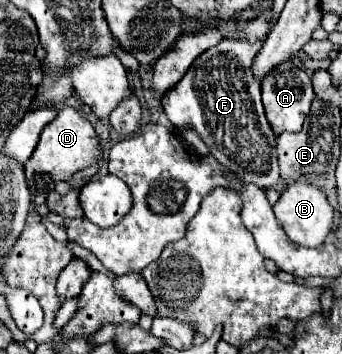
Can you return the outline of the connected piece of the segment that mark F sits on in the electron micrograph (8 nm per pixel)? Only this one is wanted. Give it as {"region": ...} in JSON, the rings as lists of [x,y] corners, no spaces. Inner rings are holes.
{"region":[[[223,39],[193,61],[179,85],[163,93],[161,105],[167,119],[177,129],[195,129],[207,143],[211,155],[245,183],[275,187],[279,181],[275,133],[271,131],[261,105],[261,83],[251,71],[261,45],[263,41],[249,43],[243,39]]]}

